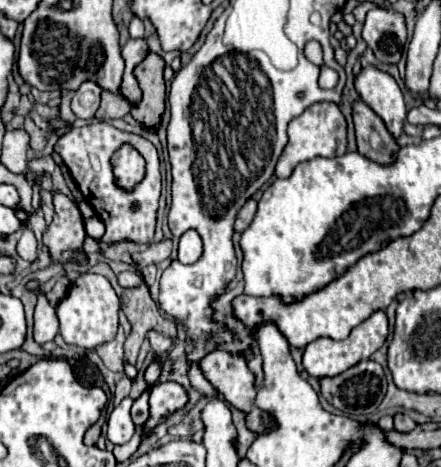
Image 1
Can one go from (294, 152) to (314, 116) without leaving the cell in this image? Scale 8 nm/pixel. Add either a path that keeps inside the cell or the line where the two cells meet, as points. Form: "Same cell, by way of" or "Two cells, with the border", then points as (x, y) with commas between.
Same cell, by way of (307, 134)

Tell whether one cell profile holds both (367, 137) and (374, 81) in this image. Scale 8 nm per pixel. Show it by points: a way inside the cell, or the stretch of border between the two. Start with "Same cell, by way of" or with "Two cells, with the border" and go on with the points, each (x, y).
Two cells, with the border (360, 99), (382, 118), (390, 134), (399, 140)

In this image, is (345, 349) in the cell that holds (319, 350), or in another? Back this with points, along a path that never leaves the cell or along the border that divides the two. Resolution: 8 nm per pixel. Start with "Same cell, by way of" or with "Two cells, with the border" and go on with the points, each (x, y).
Same cell, by way of (333, 349)

